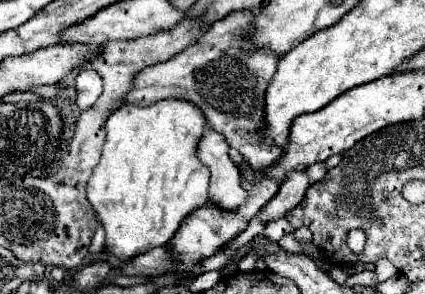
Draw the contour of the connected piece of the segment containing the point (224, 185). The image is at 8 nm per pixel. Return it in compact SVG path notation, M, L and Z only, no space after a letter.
M211 128L205 129L199 159L211 169L209 201L223 211L239 209L249 199L249 191L241 185L239 169L229 159L229 145L223 135Z

